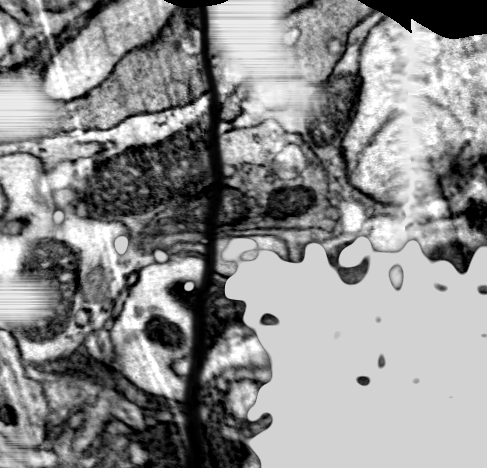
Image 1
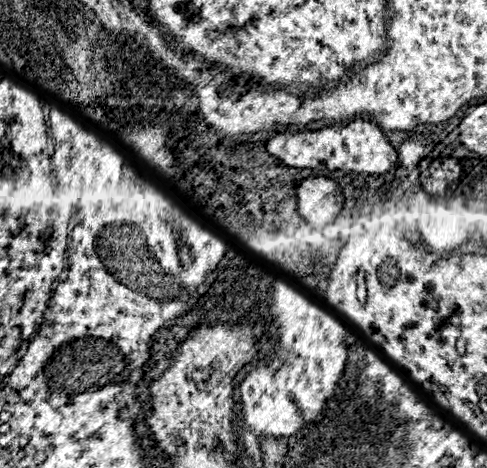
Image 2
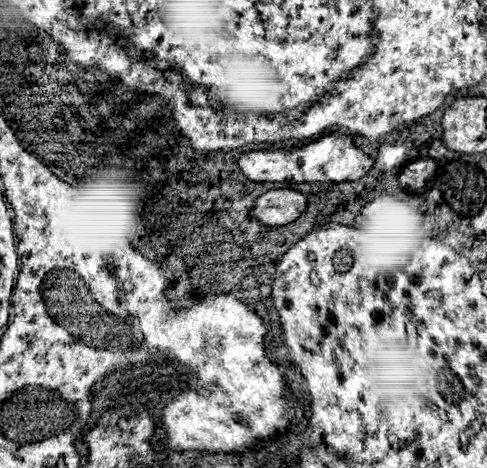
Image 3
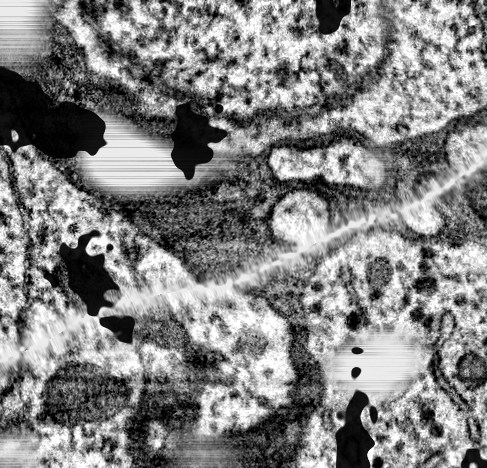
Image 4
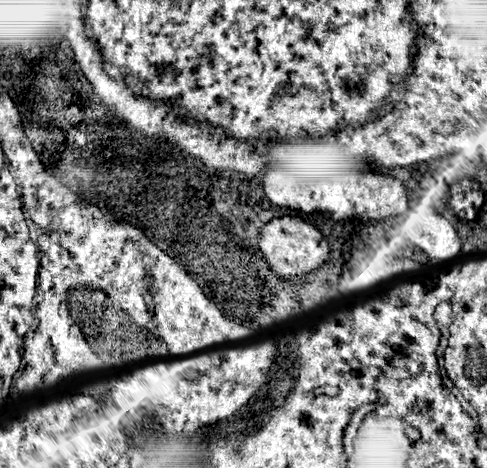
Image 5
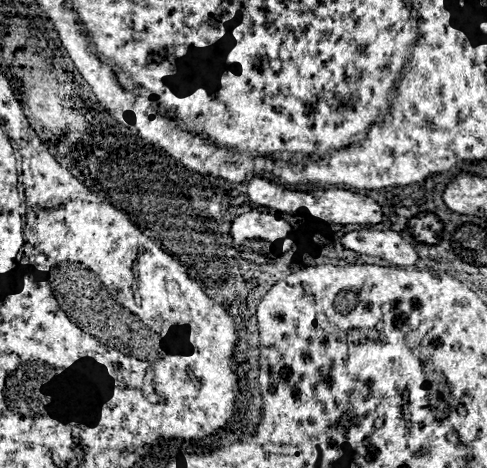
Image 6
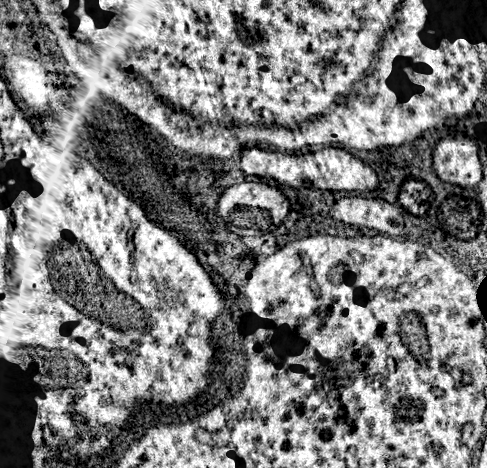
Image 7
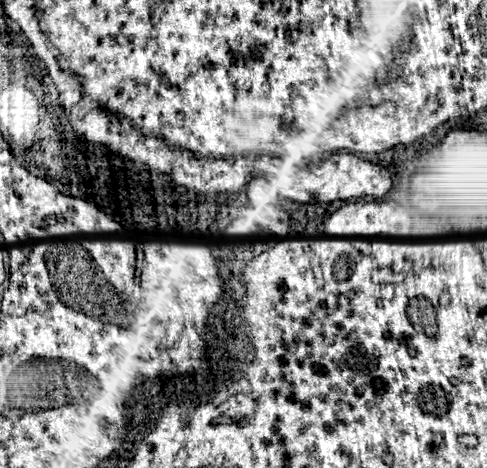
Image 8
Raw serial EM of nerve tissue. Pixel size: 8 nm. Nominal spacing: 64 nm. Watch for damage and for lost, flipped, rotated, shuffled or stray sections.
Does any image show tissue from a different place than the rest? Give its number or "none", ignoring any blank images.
1

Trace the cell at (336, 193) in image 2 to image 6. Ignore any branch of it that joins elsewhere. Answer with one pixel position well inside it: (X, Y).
(262, 238)

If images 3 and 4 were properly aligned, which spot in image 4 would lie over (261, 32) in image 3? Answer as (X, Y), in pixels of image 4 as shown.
(272, 28)

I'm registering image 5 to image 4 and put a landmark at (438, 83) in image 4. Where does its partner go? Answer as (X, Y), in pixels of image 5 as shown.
(463, 94)

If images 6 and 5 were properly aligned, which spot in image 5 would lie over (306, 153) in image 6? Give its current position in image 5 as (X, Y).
(320, 140)

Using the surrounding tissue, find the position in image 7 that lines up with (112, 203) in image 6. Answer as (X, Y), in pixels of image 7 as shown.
(99, 173)

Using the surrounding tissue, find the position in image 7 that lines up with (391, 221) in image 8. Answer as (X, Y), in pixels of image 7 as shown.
(383, 218)

